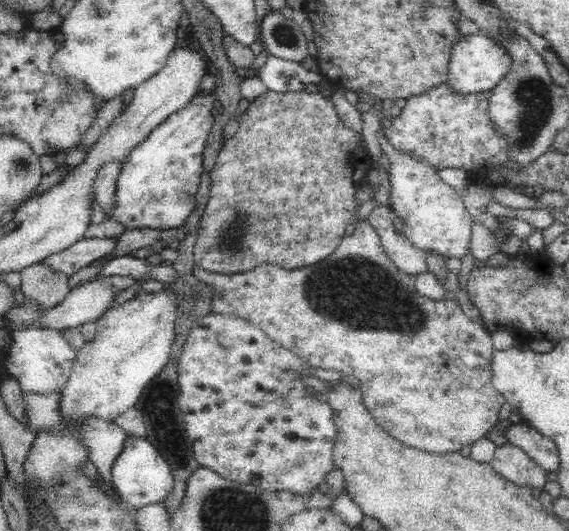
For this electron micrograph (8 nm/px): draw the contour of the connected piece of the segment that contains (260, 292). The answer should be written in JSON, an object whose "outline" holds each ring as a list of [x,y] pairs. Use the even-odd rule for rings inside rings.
{"outline":[[[367,221],[359,222],[354,233],[345,236],[330,256],[311,267],[287,271],[265,264],[235,275],[209,273],[195,266],[193,275],[215,289],[211,300],[213,313],[246,319],[312,367],[357,377],[367,411],[407,447],[429,454],[455,453],[483,438],[498,422],[506,399],[492,384],[492,335],[463,314],[453,297],[433,300],[419,295],[414,277],[394,265],[375,228]]]}

